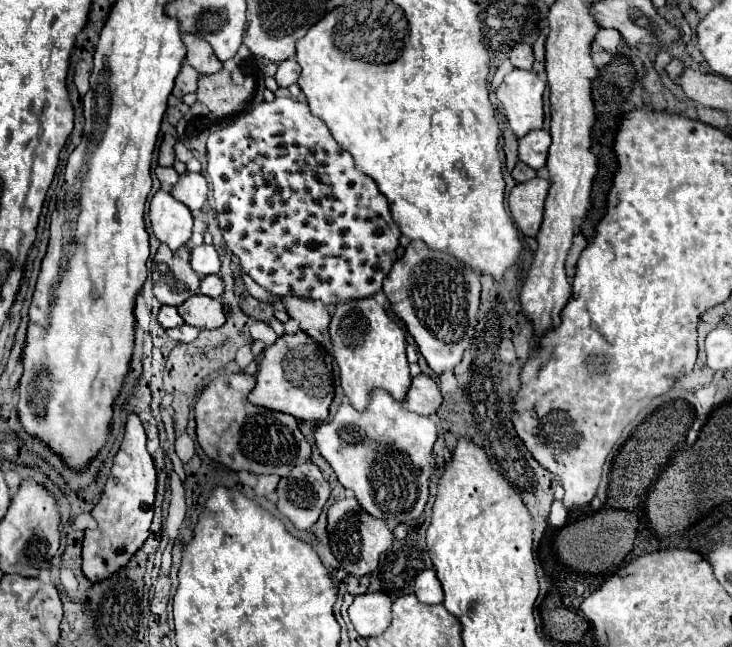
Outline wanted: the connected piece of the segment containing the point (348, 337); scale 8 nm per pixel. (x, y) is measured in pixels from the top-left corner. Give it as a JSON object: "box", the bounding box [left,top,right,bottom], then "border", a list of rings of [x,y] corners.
{"box":[330,296,412,412],"border":[[[370,296],[338,304],[336,314],[330,322],[330,336],[332,350],[340,366],[342,390],[358,412],[364,412],[368,408],[370,392],[374,388],[386,390],[398,402],[406,398],[412,382],[406,360],[406,336],[400,324],[384,310],[384,306],[380,306]]]}

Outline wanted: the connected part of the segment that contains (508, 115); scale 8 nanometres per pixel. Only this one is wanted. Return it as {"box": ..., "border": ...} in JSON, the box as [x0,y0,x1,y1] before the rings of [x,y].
{"box":[496,68,546,138],"border":[[[514,68],[504,76],[496,90],[496,98],[512,132],[520,138],[530,130],[542,128],[542,92],[546,84],[534,70]]]}

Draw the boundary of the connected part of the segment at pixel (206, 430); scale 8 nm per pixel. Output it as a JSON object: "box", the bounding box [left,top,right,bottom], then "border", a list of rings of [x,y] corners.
{"box":[194,372,310,476],"border":[[[242,372],[222,374],[206,386],[194,406],[198,444],[214,462],[234,472],[286,476],[292,466],[310,458],[310,444],[302,436],[294,416],[250,404],[246,400],[250,388],[254,388],[254,376]]]}

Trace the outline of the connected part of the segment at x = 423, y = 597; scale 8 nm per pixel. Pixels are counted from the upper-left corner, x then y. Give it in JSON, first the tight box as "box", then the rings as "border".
{"box":[414,570,444,604],"border":[[[424,570],[416,576],[414,592],[416,592],[418,600],[424,604],[440,604],[444,600],[442,586],[440,586],[440,580],[436,578],[434,570]]]}

